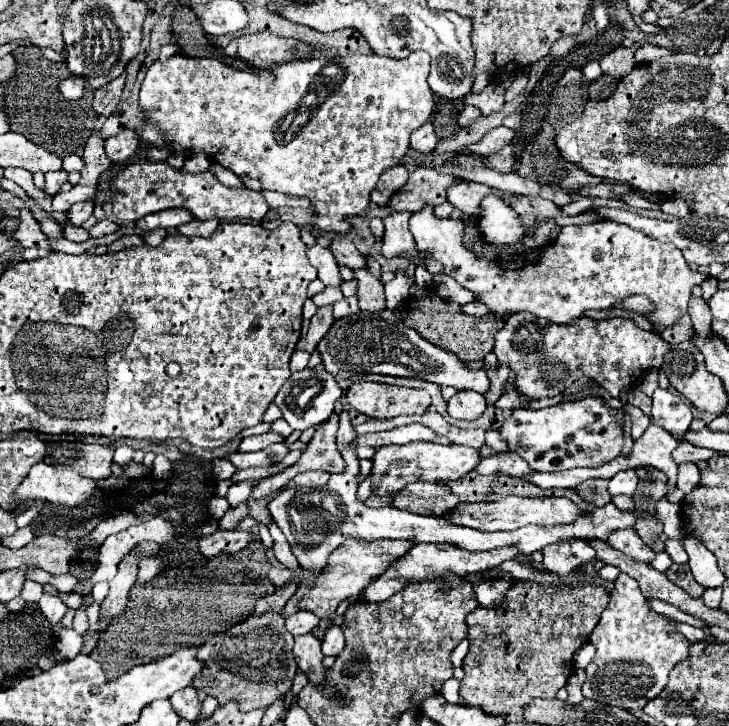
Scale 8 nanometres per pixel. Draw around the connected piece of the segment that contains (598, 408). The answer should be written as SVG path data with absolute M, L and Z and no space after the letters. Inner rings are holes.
M587 396L575 402L561 402L543 410L517 408L501 426L509 450L525 458L539 472L559 472L575 466L601 466L621 454L625 444L625 412L607 406L603 398Z

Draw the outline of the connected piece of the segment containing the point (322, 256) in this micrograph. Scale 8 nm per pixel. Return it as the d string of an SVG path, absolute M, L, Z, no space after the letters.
M319 244L315 246L309 246L307 248L307 256L309 256L309 262L313 262L313 266L319 270L319 280L327 286L335 286L339 288L345 280L341 278L341 272L339 272L339 262L337 258L331 254L329 248L321 248Z

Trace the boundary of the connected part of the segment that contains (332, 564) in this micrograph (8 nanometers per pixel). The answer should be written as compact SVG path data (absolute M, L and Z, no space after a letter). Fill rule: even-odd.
M349 538L345 544L341 544L329 556L325 572L317 578L313 590L299 602L299 608L315 612L321 620L335 618L335 608L339 606L339 602L357 596L377 574L383 574L413 544L415 542L409 542L409 540L373 540L373 542L361 542L361 540Z

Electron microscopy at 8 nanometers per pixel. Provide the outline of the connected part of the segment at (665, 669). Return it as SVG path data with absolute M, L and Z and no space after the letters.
M625 572L615 580L609 606L589 634L589 642L597 648L597 654L591 666L585 668L587 680L583 684L583 696L625 710L643 708L653 700L667 686L667 676L673 666L687 658L687 640L673 624L647 606L637 582Z

